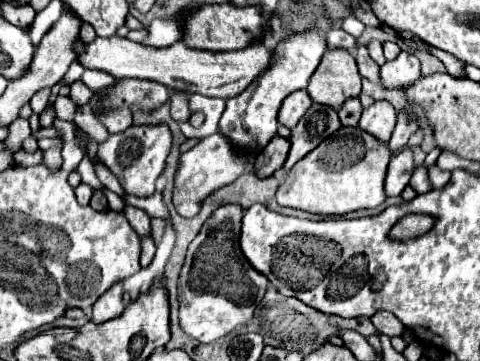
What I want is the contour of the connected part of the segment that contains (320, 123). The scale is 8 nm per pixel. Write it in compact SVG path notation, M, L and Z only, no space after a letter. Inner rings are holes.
M312 104L308 112L296 124L296 130L290 134L290 152L282 166L282 172L288 172L298 160L302 160L308 152L312 152L322 140L332 136L340 128L338 112L334 108L320 108L320 104Z

